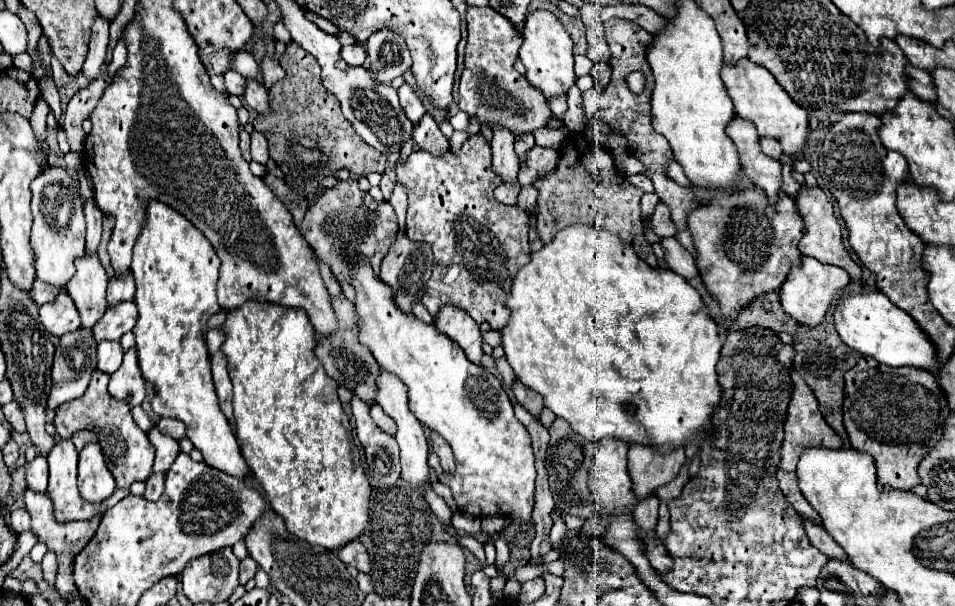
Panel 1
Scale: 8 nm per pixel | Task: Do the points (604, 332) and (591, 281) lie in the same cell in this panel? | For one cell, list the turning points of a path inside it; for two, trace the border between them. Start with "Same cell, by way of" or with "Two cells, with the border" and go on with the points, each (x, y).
Same cell, by way of (599, 305)

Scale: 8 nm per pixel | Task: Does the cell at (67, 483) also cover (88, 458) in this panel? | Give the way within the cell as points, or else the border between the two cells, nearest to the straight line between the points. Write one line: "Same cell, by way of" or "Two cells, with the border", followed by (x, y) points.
Two cells, with the border (79, 452), (77, 483), (81, 497), (85, 498), (85, 501), (89, 501), (89, 503), (94, 504), (104, 503), (116, 491), (116, 488)

